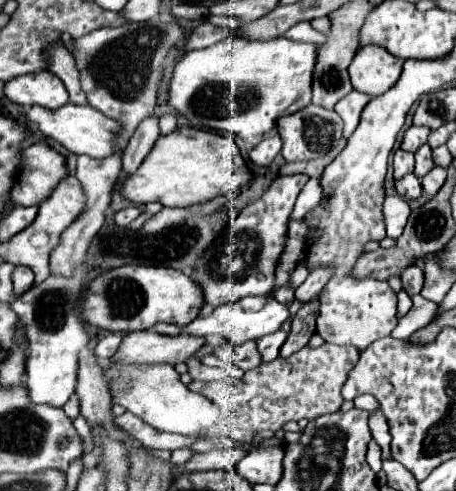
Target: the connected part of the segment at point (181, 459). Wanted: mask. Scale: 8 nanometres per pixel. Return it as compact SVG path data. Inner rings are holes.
M177 449L171 453L171 465L175 465L175 467L185 465L193 455L195 455L195 451L191 451L191 449Z

